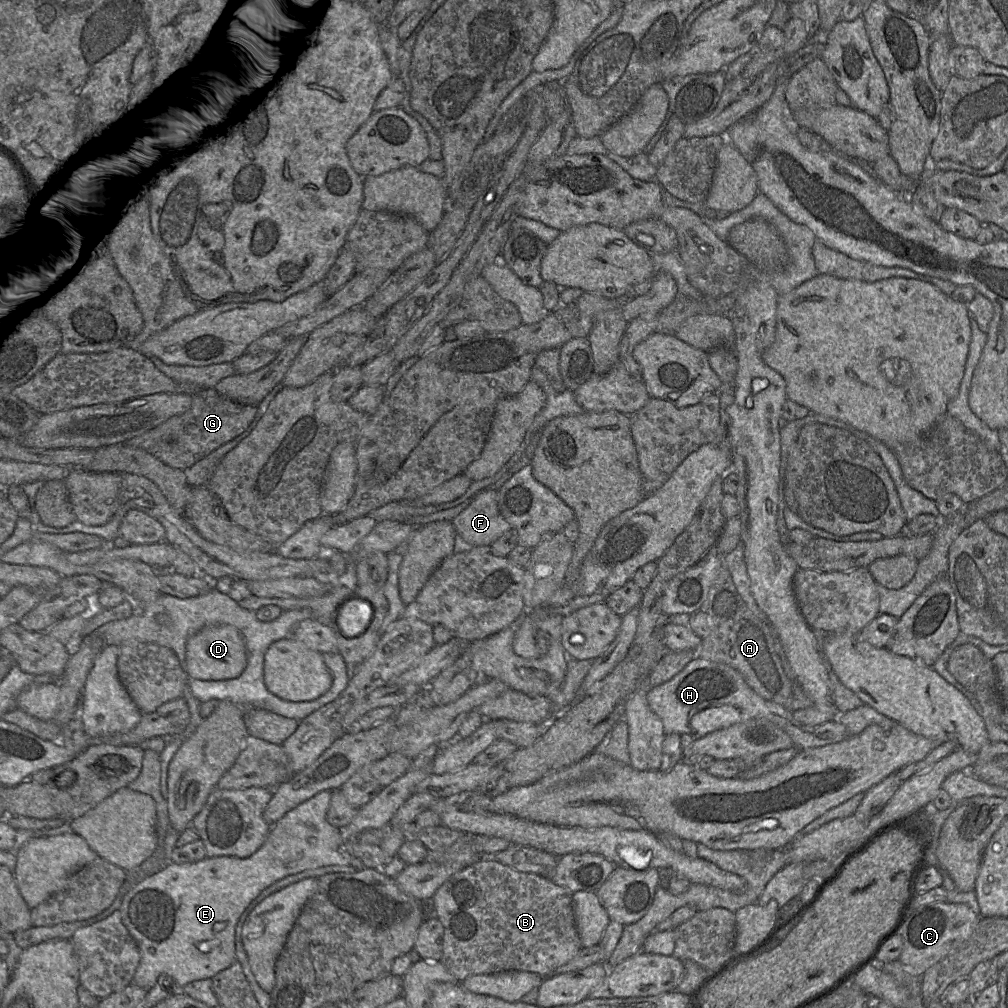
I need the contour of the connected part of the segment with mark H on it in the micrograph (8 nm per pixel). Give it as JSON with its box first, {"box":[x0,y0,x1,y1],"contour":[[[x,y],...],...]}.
{"box":[647,657,850,749],"contour":[[[698,657],[690,661],[673,678],[650,689],[647,701],[651,710],[662,721],[665,735],[688,734],[696,740],[751,718],[765,718],[782,728],[798,749],[822,747],[843,741],[850,736],[837,718],[815,726],[797,722],[790,710],[759,696],[731,666]]]}

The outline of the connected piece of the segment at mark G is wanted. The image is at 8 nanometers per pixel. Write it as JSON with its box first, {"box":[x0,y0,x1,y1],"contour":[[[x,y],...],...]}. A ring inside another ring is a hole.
{"box":[126,388,256,470],"contour":[[[213,388],[199,389],[192,394],[189,410],[131,438],[126,444],[150,453],[172,468],[184,470],[244,432],[253,421],[256,411],[256,406],[223,397]]]}

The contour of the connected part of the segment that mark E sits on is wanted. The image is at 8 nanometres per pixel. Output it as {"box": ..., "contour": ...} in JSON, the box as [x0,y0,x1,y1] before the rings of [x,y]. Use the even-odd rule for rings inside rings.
{"box":[120,791,352,990],"contour":[[[321,791],[286,813],[273,824],[261,847],[247,858],[219,856],[188,864],[168,863],[161,871],[145,877],[128,891],[120,908],[122,922],[136,941],[141,955],[133,983],[150,990],[161,975],[167,975],[174,979],[180,990],[193,981],[212,979],[237,961],[237,922],[247,906],[264,889],[286,876],[304,870],[350,864],[352,855],[345,848],[346,840],[340,829],[326,819],[331,792]]]}

